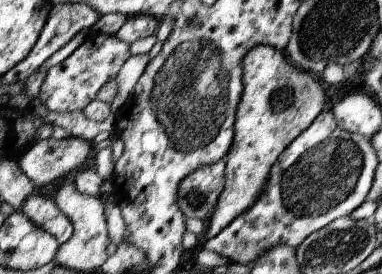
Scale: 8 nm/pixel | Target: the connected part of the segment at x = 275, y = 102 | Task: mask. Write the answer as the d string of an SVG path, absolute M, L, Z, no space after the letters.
M256 45L249 50L242 61L241 70L243 91L236 109L232 146L224 158L226 161L225 185L218 197L213 213L205 222L205 230L200 235L201 246L208 239L219 235L224 227L228 227L234 219L240 216L240 213L247 211L248 207L252 207L254 201L258 199L258 195L262 193L264 183L268 180L268 173L278 159L278 155L281 155L282 151L300 133L312 125L314 119L324 111L324 105L326 105L326 87L322 80L310 72L300 71L299 68L290 63L284 51L276 50L270 45Z

